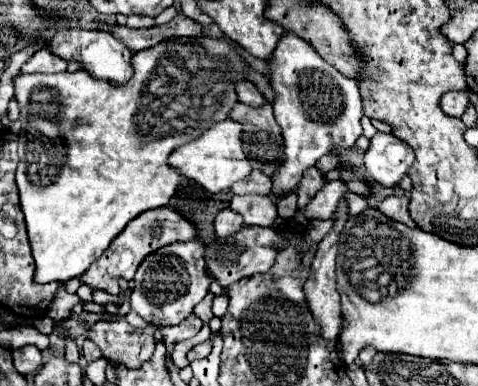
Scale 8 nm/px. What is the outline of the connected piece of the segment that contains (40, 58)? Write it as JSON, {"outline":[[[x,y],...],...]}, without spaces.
{"outline":[[[47,46],[37,50],[21,68],[23,72],[63,72],[67,70],[67,62],[61,56],[55,56]]]}

